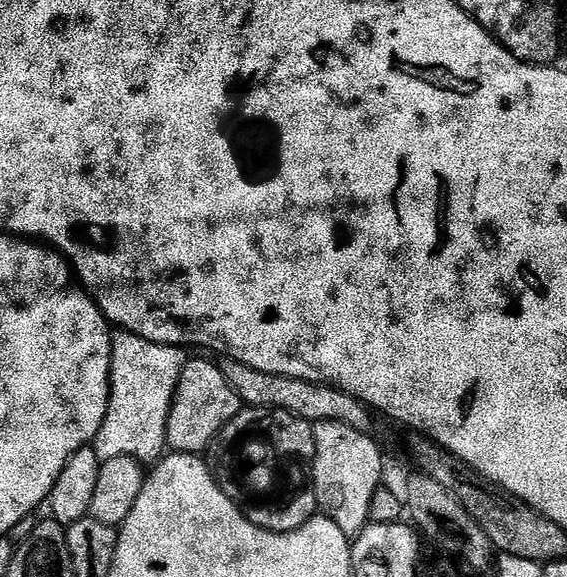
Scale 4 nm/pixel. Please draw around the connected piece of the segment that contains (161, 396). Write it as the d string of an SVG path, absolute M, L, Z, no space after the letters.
M132 333L111 334L111 398L101 431L93 442L100 462L131 457L140 463L155 463L167 449L167 420L181 371L189 360L186 348L162 345Z

